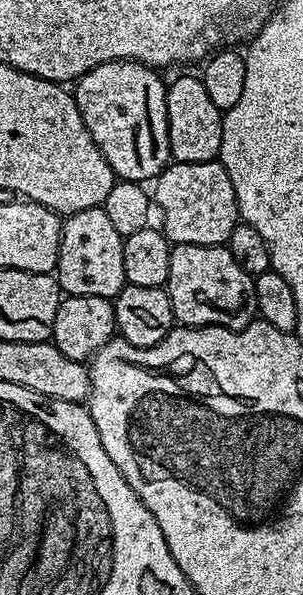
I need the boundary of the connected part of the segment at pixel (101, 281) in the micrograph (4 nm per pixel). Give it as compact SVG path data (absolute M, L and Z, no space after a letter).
M98 206L86 208L77 214L69 214L63 219L60 228L60 255L56 261L55 277L65 295L85 294L86 296L102 296L112 300L124 289L124 269L122 268L122 252L125 235L114 229L113 222L106 217L106 212Z

